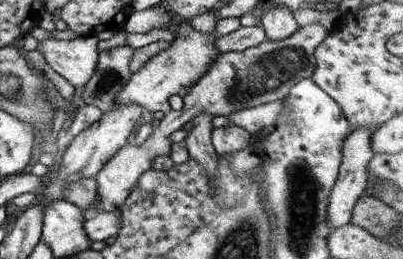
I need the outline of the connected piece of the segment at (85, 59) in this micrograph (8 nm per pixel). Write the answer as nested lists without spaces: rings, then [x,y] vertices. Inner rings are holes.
[[[95,36],[67,40],[48,37],[37,43],[46,64],[72,87],[80,88],[89,82],[98,61]]]

